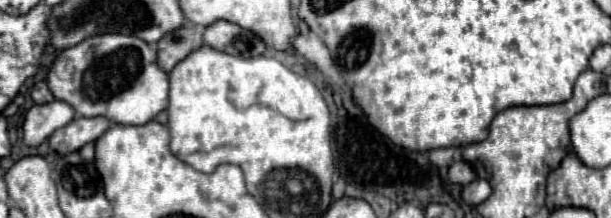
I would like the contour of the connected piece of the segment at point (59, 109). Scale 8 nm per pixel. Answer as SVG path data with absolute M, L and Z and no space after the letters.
M61 100L29 108L23 120L23 142L27 146L39 146L53 134L53 130L67 126L73 116L73 108Z

